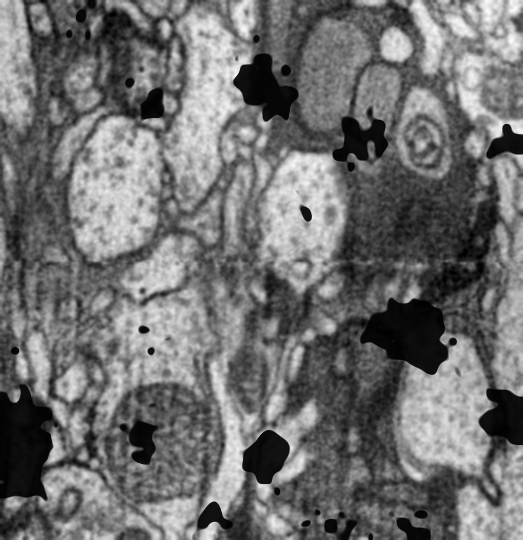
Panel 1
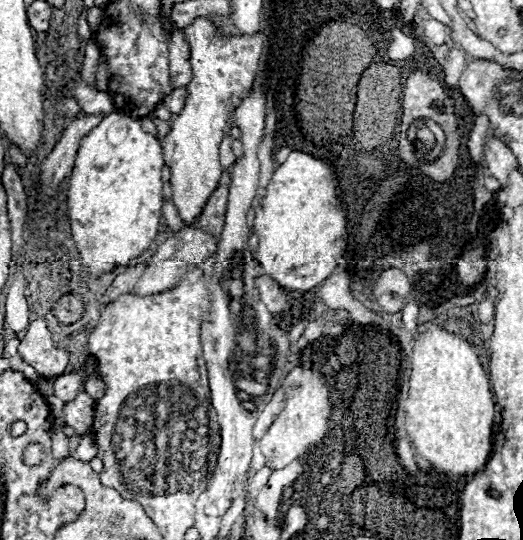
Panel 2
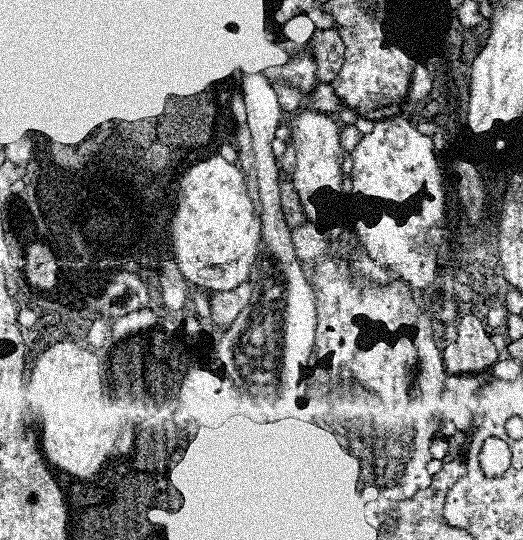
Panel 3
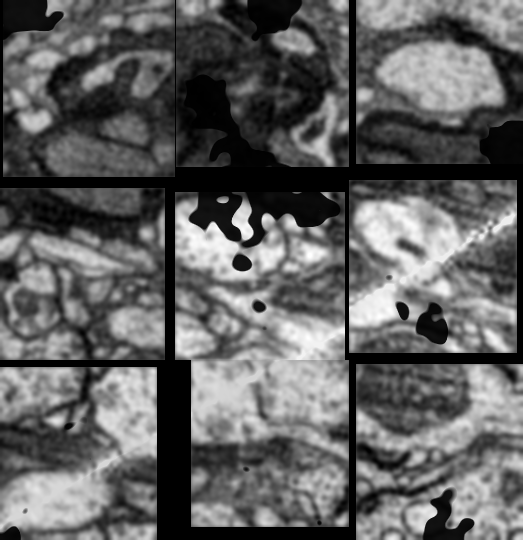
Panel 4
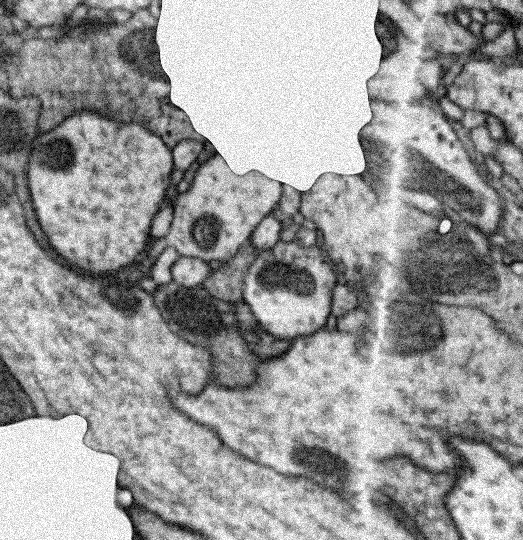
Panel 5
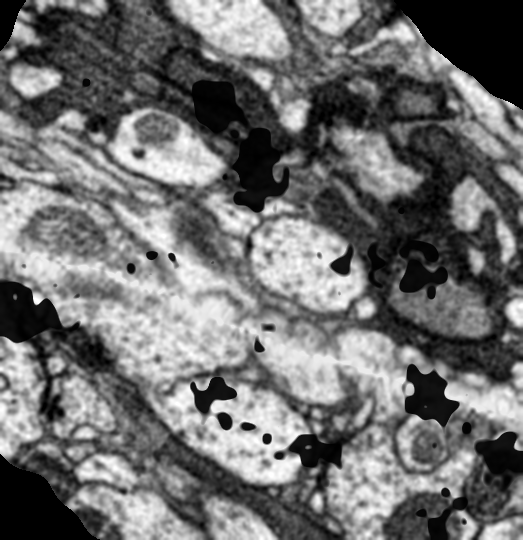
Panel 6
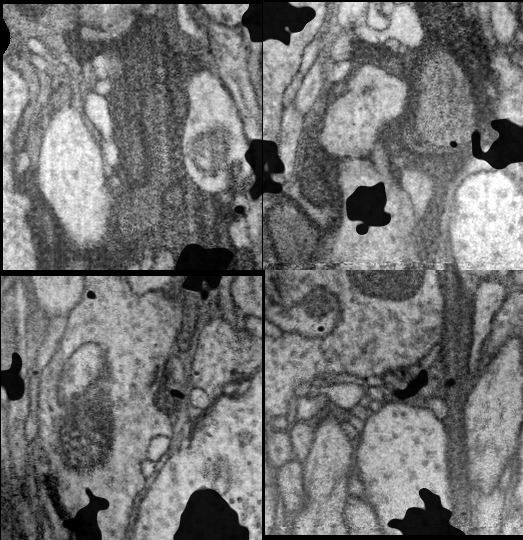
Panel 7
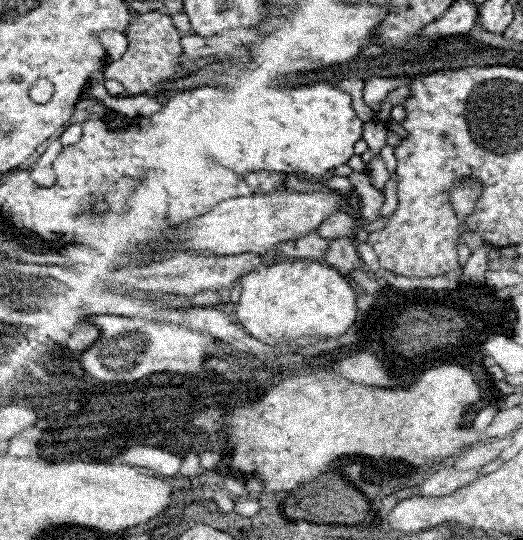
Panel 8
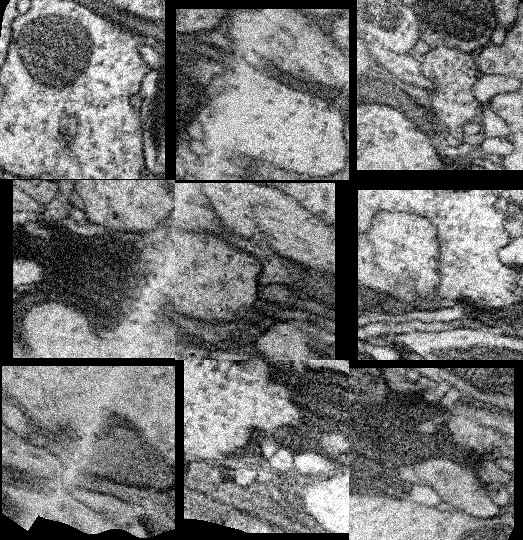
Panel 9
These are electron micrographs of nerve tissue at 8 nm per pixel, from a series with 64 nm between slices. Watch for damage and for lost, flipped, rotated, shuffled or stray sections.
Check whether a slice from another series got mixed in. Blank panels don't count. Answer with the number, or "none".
5

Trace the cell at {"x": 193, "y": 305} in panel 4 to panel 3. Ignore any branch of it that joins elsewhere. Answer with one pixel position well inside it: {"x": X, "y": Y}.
{"x": 291, "y": 204}

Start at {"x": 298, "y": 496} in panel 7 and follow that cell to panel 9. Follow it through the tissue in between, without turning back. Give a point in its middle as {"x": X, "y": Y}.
{"x": 188, "y": 215}

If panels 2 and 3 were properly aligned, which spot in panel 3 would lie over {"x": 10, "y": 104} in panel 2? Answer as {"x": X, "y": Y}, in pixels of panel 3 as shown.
{"x": 503, "y": 104}

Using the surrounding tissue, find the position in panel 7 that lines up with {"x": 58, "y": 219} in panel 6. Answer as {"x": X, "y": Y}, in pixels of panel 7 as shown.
{"x": 71, "y": 463}

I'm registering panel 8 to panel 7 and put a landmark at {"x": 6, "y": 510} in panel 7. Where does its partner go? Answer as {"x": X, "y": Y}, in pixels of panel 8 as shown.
{"x": 36, "y": 295}

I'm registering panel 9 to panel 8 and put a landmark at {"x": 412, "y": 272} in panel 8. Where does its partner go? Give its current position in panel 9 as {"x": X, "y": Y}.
{"x": 120, "y": 224}

